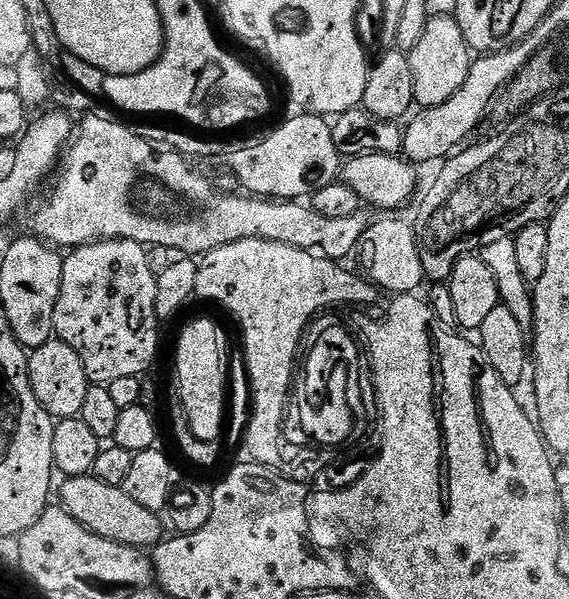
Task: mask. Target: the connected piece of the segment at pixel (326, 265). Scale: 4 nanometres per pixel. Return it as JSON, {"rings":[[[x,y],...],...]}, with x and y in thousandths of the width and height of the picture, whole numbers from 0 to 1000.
{"rings":[[[417,401],[360,422],[348,434],[343,496],[355,501],[378,501],[390,514],[399,514],[418,533],[425,546],[425,574],[432,579],[432,614],[439,619],[439,654],[446,659],[446,689],[432,715],[432,748],[438,766],[453,766],[467,781],[496,783],[513,791],[533,791],[531,766],[513,751],[499,751],[489,726],[489,701],[496,701],[496,668],[503,668],[503,634],[510,634],[510,594],[517,594],[517,574],[524,574],[524,556],[531,541],[552,521],[552,513],[580,508],[580,501],[624,501],[657,504],[666,499],[666,482],[634,459],[615,461],[599,439],[552,427],[520,411],[476,401]]]}

